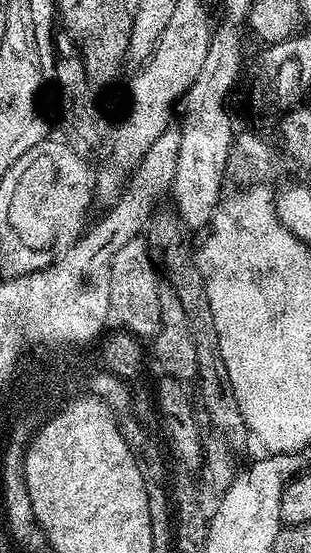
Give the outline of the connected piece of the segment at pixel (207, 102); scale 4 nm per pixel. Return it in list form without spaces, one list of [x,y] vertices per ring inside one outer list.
[[[220,19],[211,32],[208,54],[196,80],[179,99],[182,135],[170,197],[174,199],[172,205],[179,222],[190,231],[207,228],[222,200],[222,181],[236,138],[226,111],[226,99],[240,75],[245,43],[246,39],[238,39],[238,27],[234,23]]]

